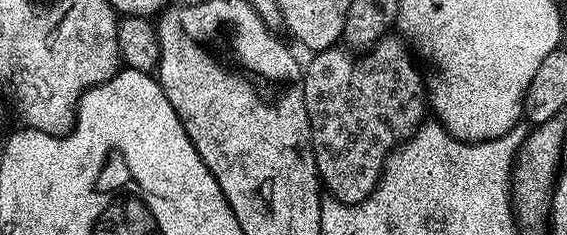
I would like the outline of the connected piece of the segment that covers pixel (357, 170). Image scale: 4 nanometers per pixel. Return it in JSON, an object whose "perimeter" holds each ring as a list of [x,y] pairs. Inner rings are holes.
{"perimeter":[[[391,35],[381,36],[372,47],[360,54],[354,54],[341,46],[324,48],[322,52],[312,53],[308,57],[309,64],[307,60],[303,68],[301,81],[309,125],[313,131],[317,174],[324,191],[329,191],[337,199],[334,201],[341,206],[362,204],[376,190],[389,157],[405,141],[410,140],[427,120],[426,81],[422,73],[421,76],[417,73],[417,68],[413,65],[414,57],[406,41],[400,35]]]}

